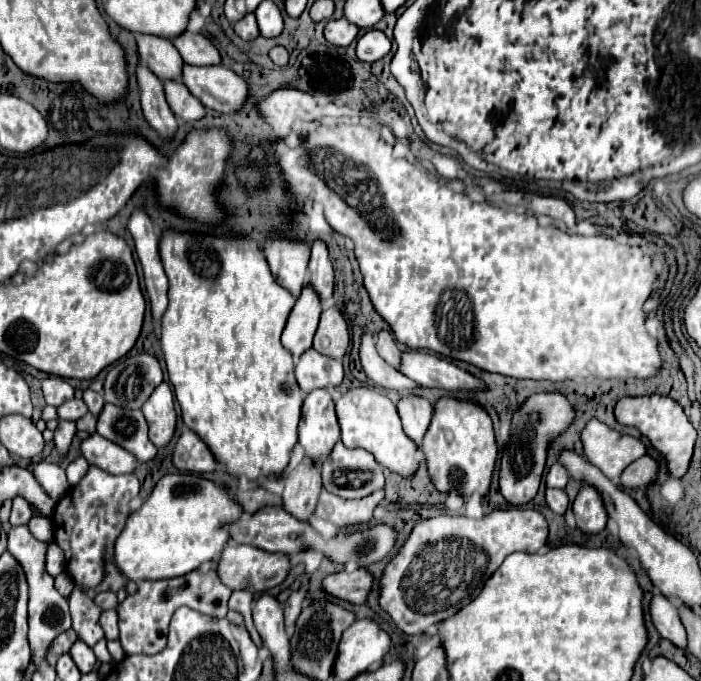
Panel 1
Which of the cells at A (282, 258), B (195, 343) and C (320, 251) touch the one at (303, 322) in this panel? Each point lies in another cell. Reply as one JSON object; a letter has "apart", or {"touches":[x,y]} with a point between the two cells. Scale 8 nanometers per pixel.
{"A":{"touches":[302,290]},"B":{"touches":[284,329]},"C":{"touches":[314,292]}}

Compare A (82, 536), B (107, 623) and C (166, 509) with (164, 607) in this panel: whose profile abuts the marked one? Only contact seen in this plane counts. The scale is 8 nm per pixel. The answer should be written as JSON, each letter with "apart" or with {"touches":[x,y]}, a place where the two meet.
{"A":"apart","B":{"touches":[117,623]},"C":{"touches":[171,578]}}

